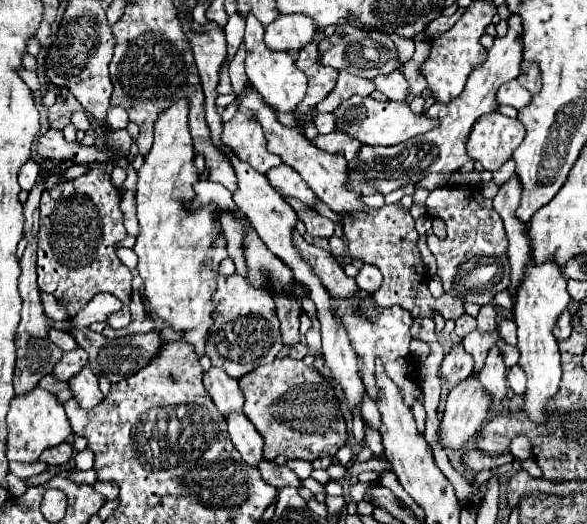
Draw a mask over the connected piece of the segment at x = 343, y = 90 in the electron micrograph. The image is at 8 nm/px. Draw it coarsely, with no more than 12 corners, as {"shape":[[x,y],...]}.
{"shape":[[342,71],[318,113],[334,111],[352,95],[370,95],[374,83]]}

